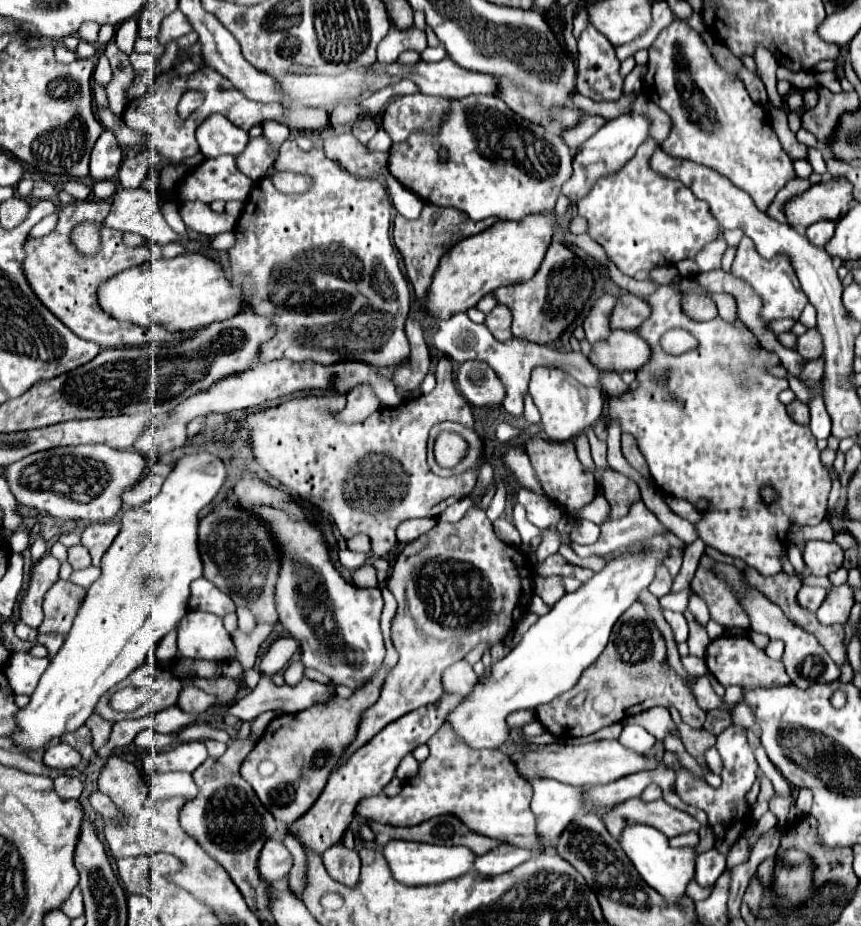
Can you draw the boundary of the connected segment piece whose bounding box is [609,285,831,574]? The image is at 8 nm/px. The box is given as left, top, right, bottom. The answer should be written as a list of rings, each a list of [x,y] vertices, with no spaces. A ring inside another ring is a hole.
[[[661,285],[656,292],[645,298],[651,304],[651,316],[639,326],[637,334],[649,342],[653,358],[641,368],[641,372],[637,372],[639,388],[629,396],[609,402],[611,416],[619,416],[621,430],[637,438],[637,446],[647,460],[649,472],[663,492],[685,498],[689,502],[699,498],[711,500],[711,508],[705,512],[703,522],[697,524],[699,538],[707,546],[731,558],[739,558],[763,574],[779,572],[779,556],[787,554],[785,536],[789,528],[793,524],[815,526],[823,520],[831,480],[819,460],[819,450],[811,430],[791,420],[785,406],[777,400],[777,394],[787,388],[787,380],[773,378],[767,370],[779,366],[781,360],[767,350],[757,350],[757,338],[741,322],[733,326],[719,316],[709,322],[695,322],[687,318],[681,312],[681,298],[682,293],[673,290],[671,285]],[[671,328],[689,330],[699,340],[699,348],[681,356],[667,354],[659,340]],[[661,372],[669,372],[669,380],[665,384],[649,380],[653,374]],[[769,484],[777,490],[773,512],[761,500],[761,488]]]

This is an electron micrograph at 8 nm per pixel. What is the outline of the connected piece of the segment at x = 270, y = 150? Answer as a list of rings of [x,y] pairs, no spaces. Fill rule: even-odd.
[[[263,136],[251,138],[243,154],[237,156],[237,168],[251,180],[258,182],[263,178],[271,178],[273,182],[277,182],[277,178],[283,174],[275,170],[277,154],[279,152]]]

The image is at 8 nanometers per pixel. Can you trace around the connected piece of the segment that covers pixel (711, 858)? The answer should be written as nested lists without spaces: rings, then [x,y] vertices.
[[[717,848],[697,856],[695,864],[695,880],[699,886],[709,888],[715,884],[715,880],[721,876],[726,868],[726,856],[721,854]]]

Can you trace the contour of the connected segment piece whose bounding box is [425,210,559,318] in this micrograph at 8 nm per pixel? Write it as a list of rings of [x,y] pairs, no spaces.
[[[551,210],[529,214],[519,222],[499,220],[497,224],[493,224],[493,228],[487,228],[473,238],[457,242],[451,252],[441,258],[429,294],[425,296],[425,310],[429,314],[435,312],[441,318],[449,318],[455,312],[465,312],[473,308],[485,294],[501,286],[531,280],[539,270],[557,228],[557,214],[555,210]]]

